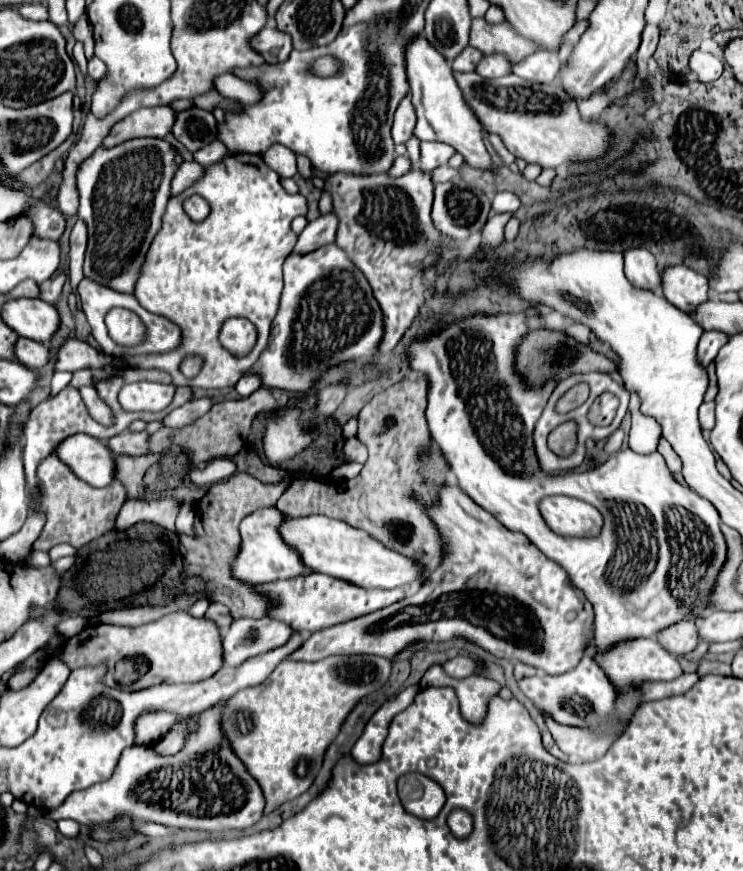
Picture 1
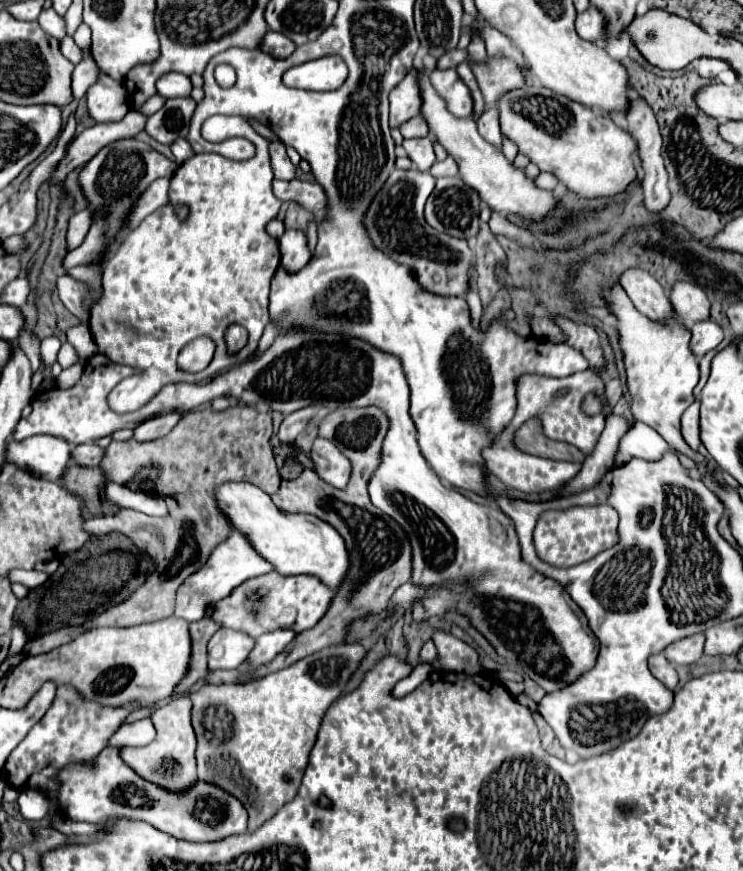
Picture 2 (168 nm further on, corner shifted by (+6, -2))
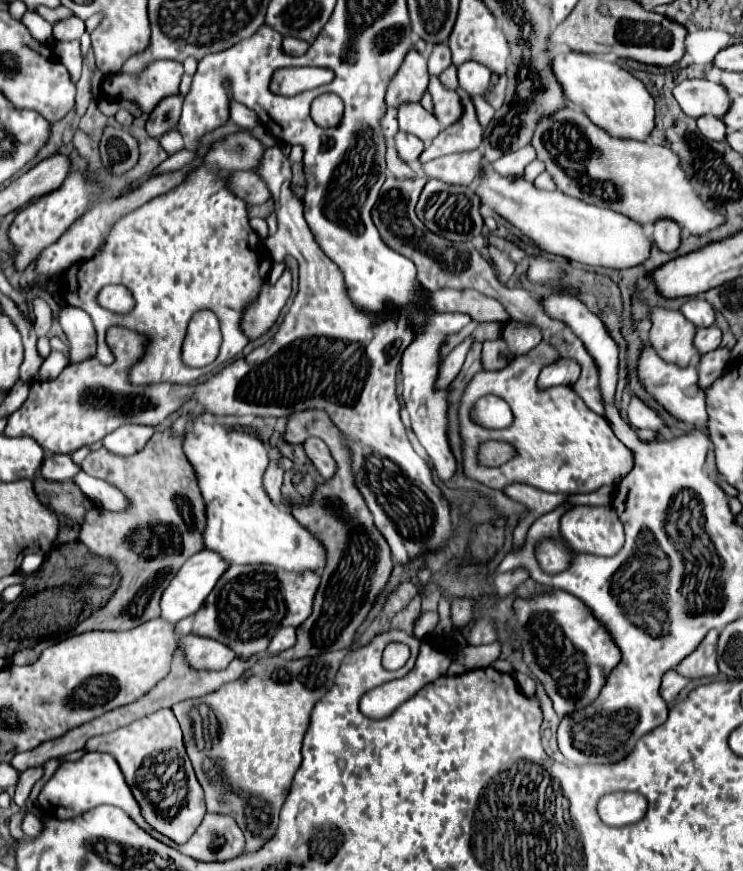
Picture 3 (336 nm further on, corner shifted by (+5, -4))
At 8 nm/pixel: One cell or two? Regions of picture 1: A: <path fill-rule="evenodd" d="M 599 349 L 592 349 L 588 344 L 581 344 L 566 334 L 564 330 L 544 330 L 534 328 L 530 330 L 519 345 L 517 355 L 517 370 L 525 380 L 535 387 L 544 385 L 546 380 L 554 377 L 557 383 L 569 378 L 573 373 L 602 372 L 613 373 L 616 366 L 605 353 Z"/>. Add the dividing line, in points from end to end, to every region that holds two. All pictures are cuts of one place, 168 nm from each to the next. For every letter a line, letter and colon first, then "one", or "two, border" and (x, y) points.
A: one

